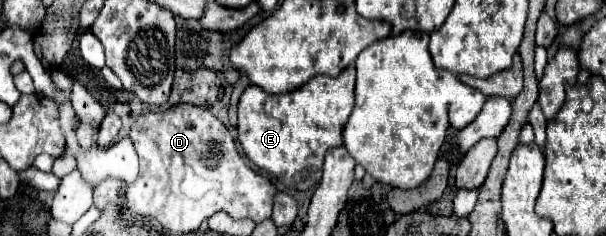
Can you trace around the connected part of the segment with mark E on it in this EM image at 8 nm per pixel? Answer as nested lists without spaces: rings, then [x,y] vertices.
[[[350,64],[340,76],[314,76],[304,86],[288,94],[268,94],[258,86],[248,86],[238,104],[238,138],[246,156],[262,170],[274,174],[288,188],[308,190],[320,182],[324,156],[330,148],[342,144],[342,128],[354,108],[356,68]]]

